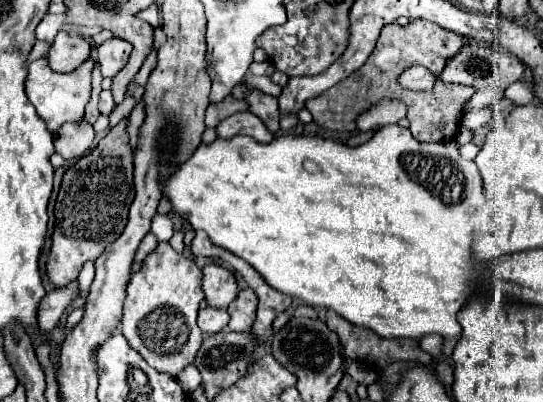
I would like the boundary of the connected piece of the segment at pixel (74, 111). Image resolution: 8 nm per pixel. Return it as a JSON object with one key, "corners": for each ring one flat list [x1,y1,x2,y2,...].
{"corners":[[47,57,37,59,35,63,29,65,29,75,25,81,25,91,33,107,37,109,39,117,47,123,49,131,55,133,65,121,77,121,83,117,85,105,91,97,91,71,95,67,95,57,89,57,81,69,75,69,71,73,55,73,47,65]]}

